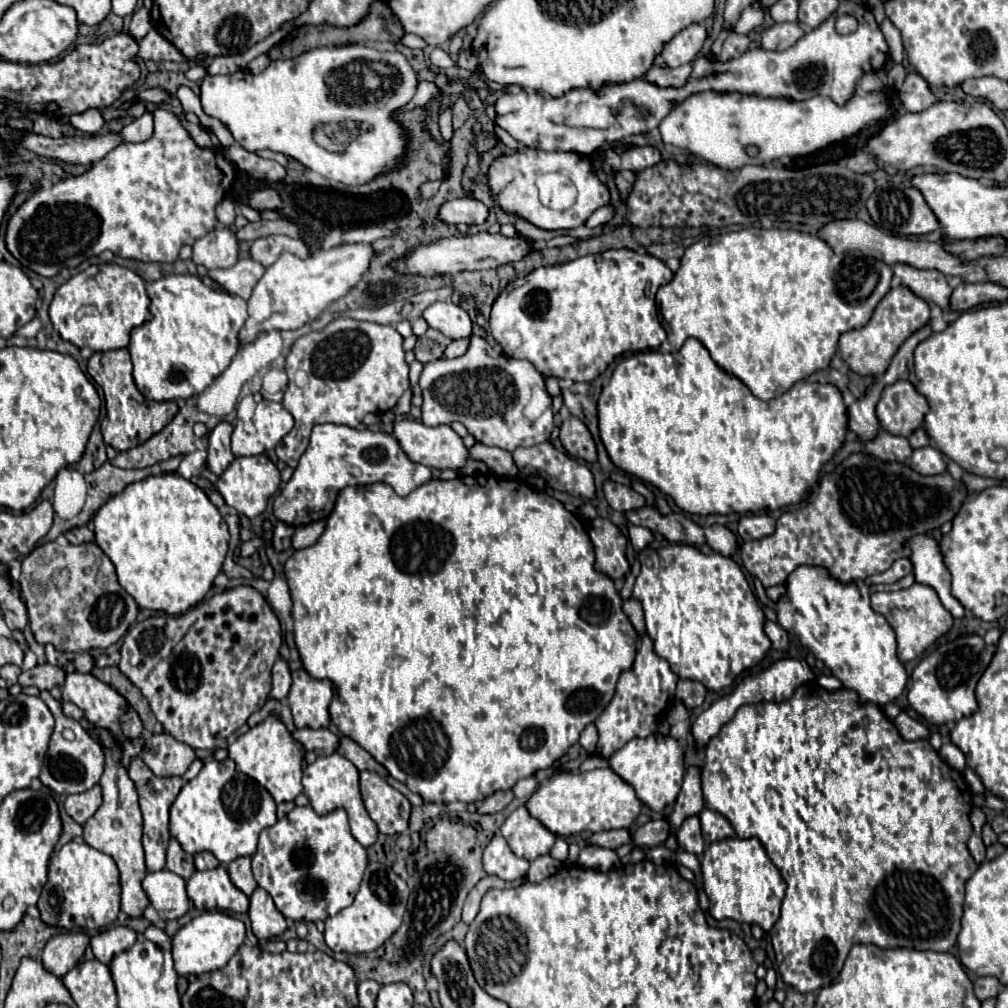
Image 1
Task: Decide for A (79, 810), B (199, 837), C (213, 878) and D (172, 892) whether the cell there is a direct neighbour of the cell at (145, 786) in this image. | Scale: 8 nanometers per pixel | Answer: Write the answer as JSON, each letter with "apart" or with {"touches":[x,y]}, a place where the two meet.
{"A":"apart","B":{"touches":[169,821]},"C":"apart","D":{"touches":[156,871]}}

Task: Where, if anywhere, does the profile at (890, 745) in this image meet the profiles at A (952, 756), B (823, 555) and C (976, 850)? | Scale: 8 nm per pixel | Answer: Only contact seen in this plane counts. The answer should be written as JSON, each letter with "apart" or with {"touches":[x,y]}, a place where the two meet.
{"A":{"touches":[946,764]},"B":"apart","C":{"touches":[970,852]}}

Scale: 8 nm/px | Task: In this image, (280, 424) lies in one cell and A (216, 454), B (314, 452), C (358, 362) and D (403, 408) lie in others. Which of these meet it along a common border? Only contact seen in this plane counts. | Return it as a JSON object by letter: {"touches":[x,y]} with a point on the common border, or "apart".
{"A":{"touches":[230,441]},"B":"apart","C":{"touches":[292,426]},"D":"apart"}

